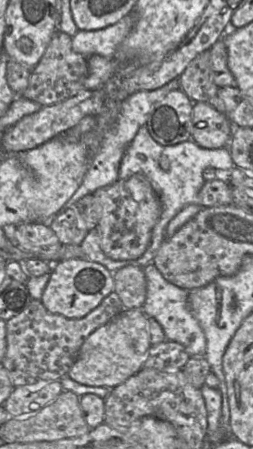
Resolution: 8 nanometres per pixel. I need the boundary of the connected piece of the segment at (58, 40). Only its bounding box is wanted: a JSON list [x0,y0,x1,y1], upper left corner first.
[17,30,87,107]

